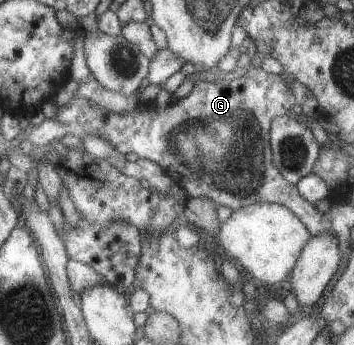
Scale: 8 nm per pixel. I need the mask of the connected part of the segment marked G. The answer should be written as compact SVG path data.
M256 67L246 73L239 78L226 77L211 83L200 79L186 97L170 100L165 107L158 107L158 109L148 96L147 99L140 101L134 111L123 115L106 111L104 107L94 105L94 102L88 101L86 97L76 95L68 105L59 107L59 112L56 112L54 119L44 120L39 125L25 124L19 139L28 141L34 147L43 146L47 149L49 143L55 139L63 141L73 135L81 139L88 133L94 133L108 139L123 155L134 153L138 157L158 163L178 186L187 191L188 198L210 197L217 206L228 207L232 211L254 203L269 202L284 205L300 217L308 227L310 235L333 233L330 229L330 221L311 202L308 202L308 199L304 199L296 185L284 179L283 174L274 164L272 123L276 117L286 116L286 113L292 111L294 105L298 103L294 91L280 74L274 75Z

